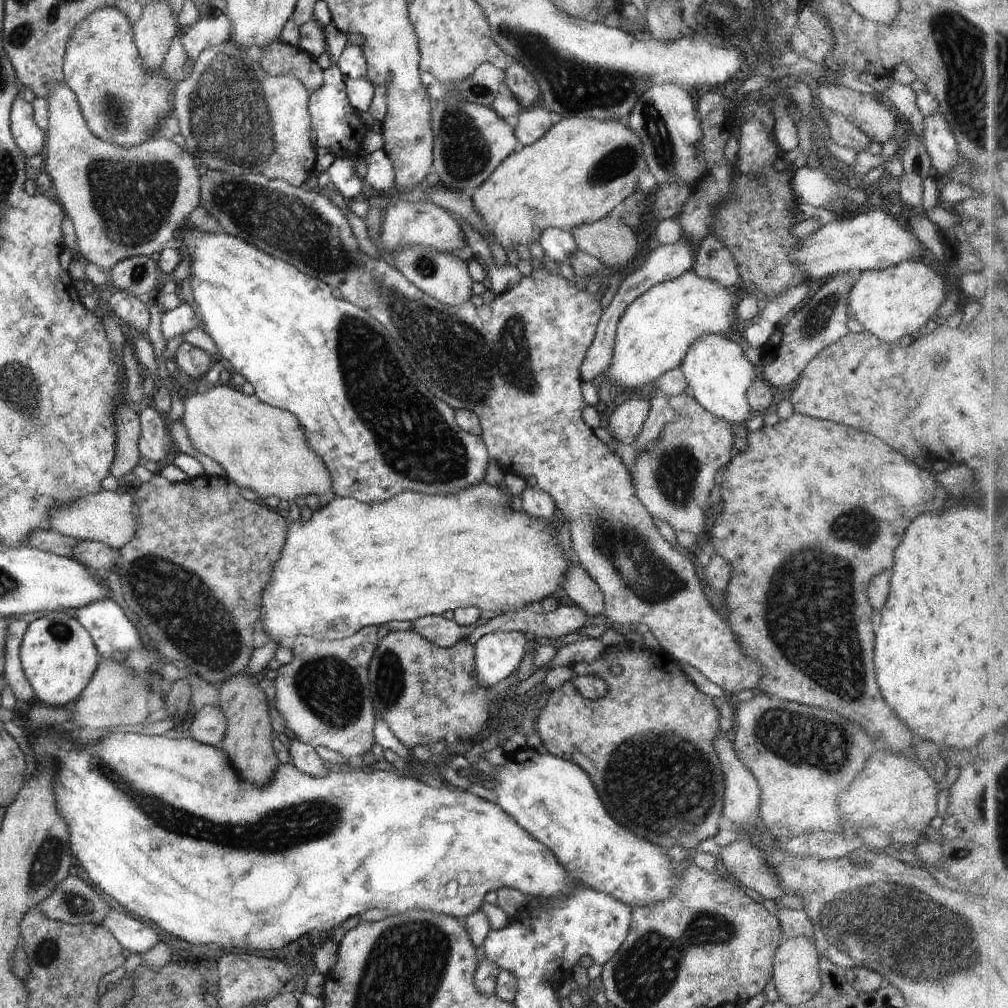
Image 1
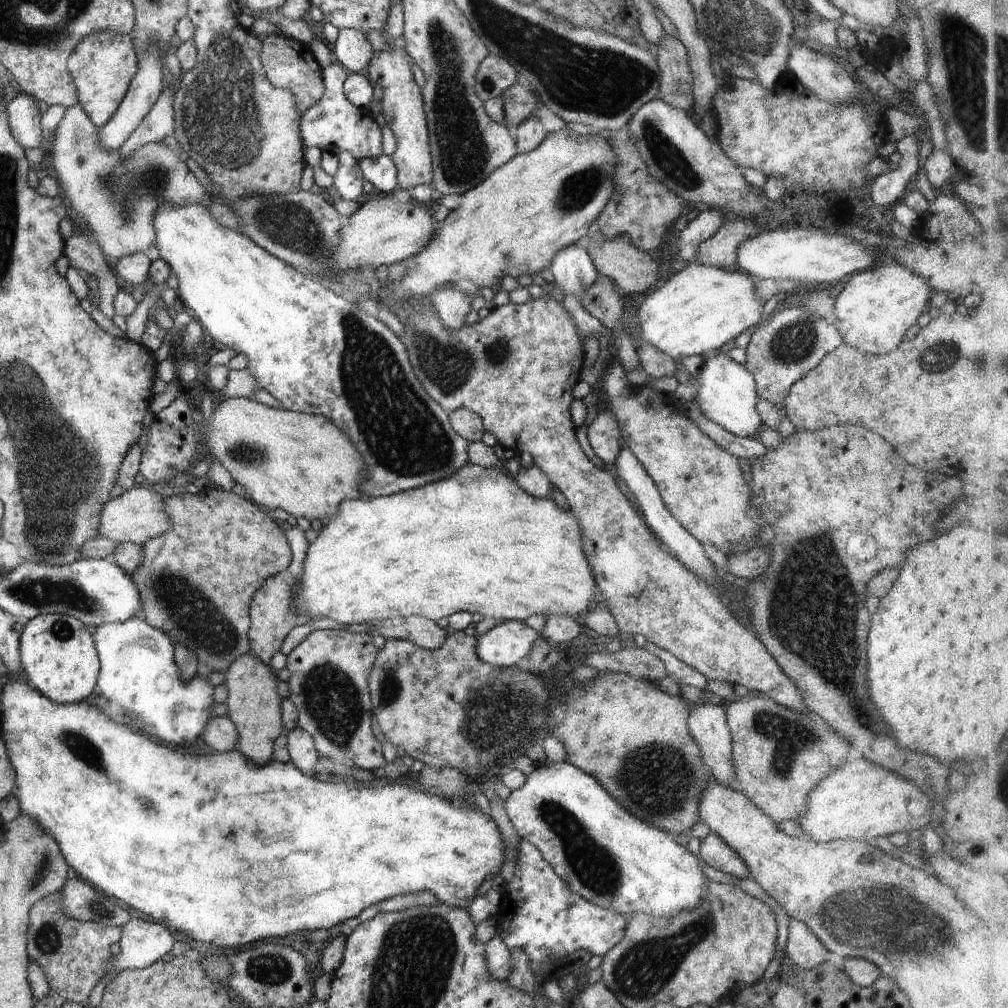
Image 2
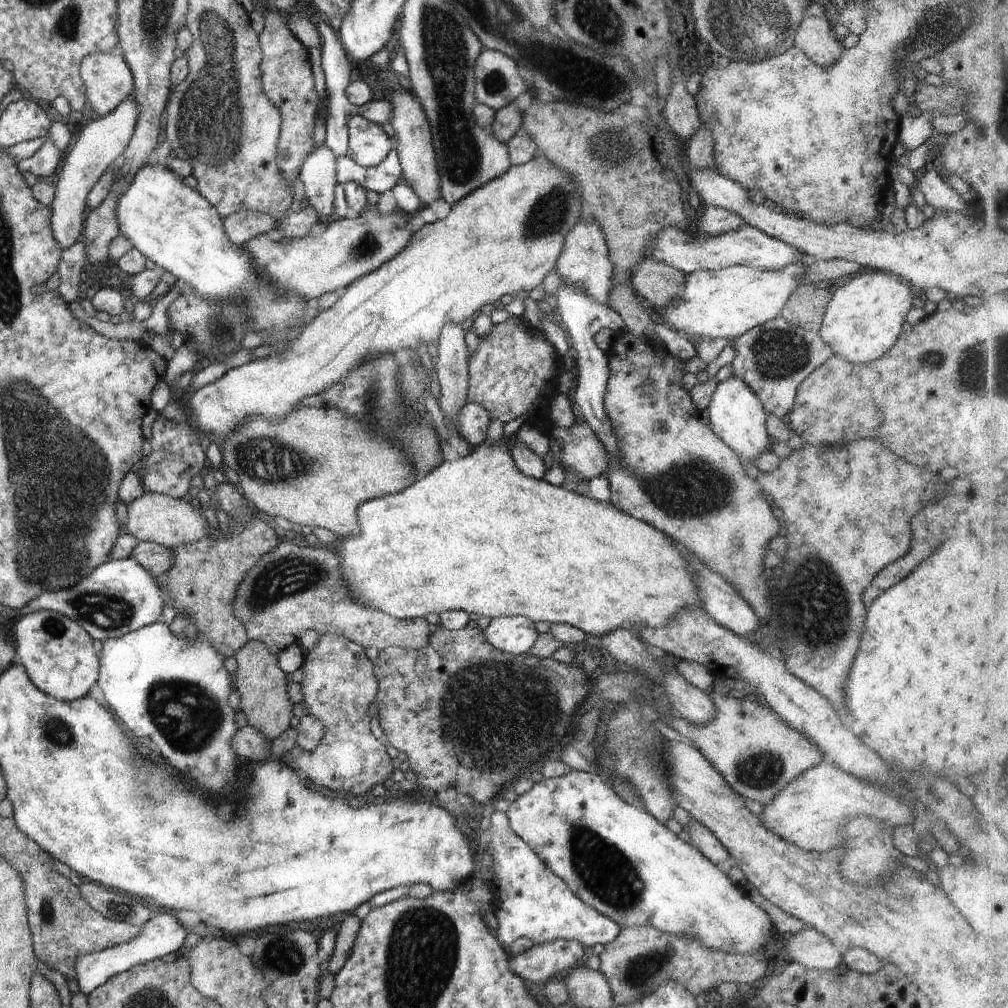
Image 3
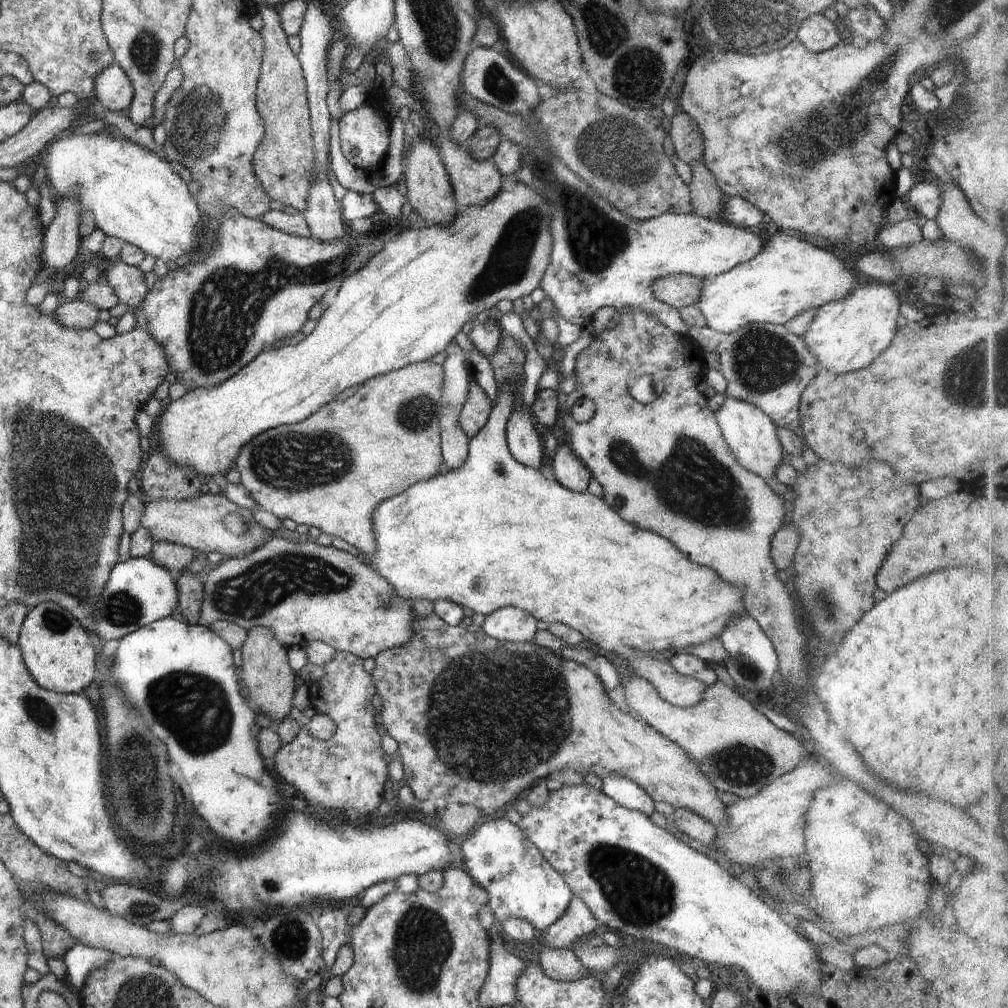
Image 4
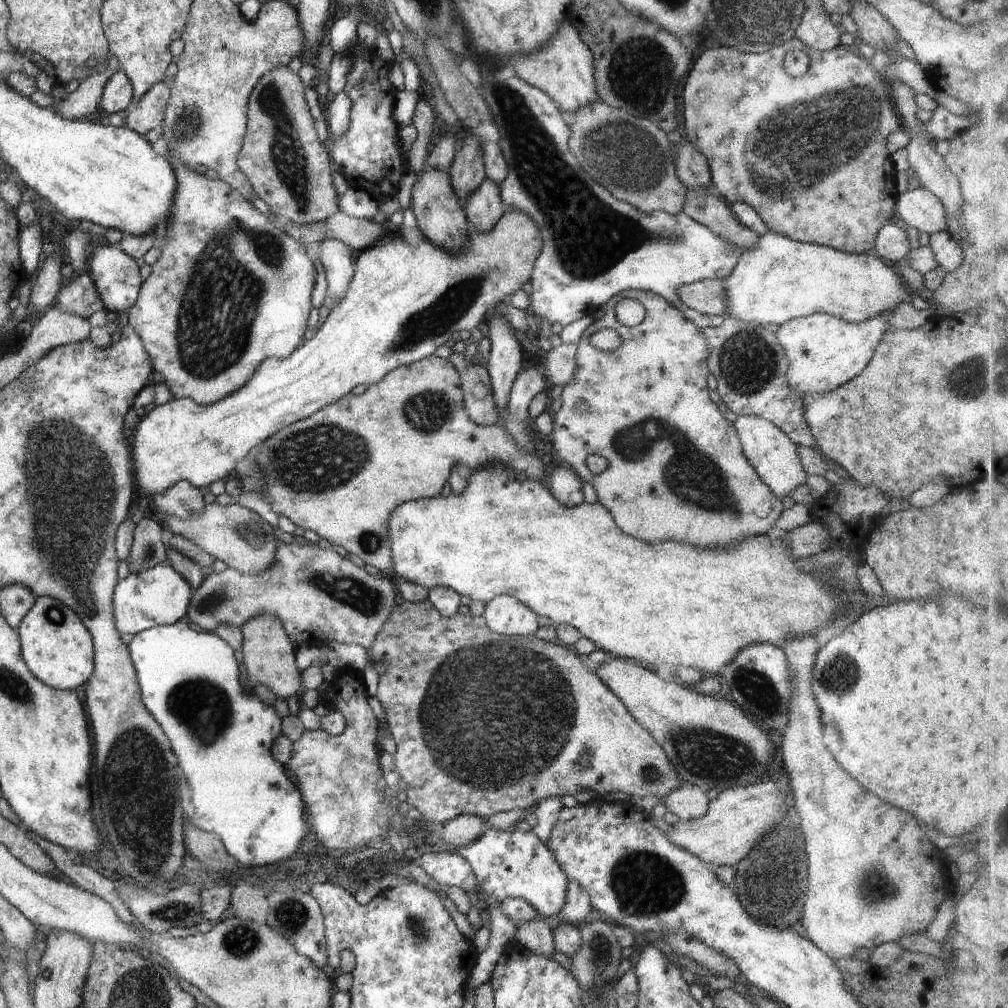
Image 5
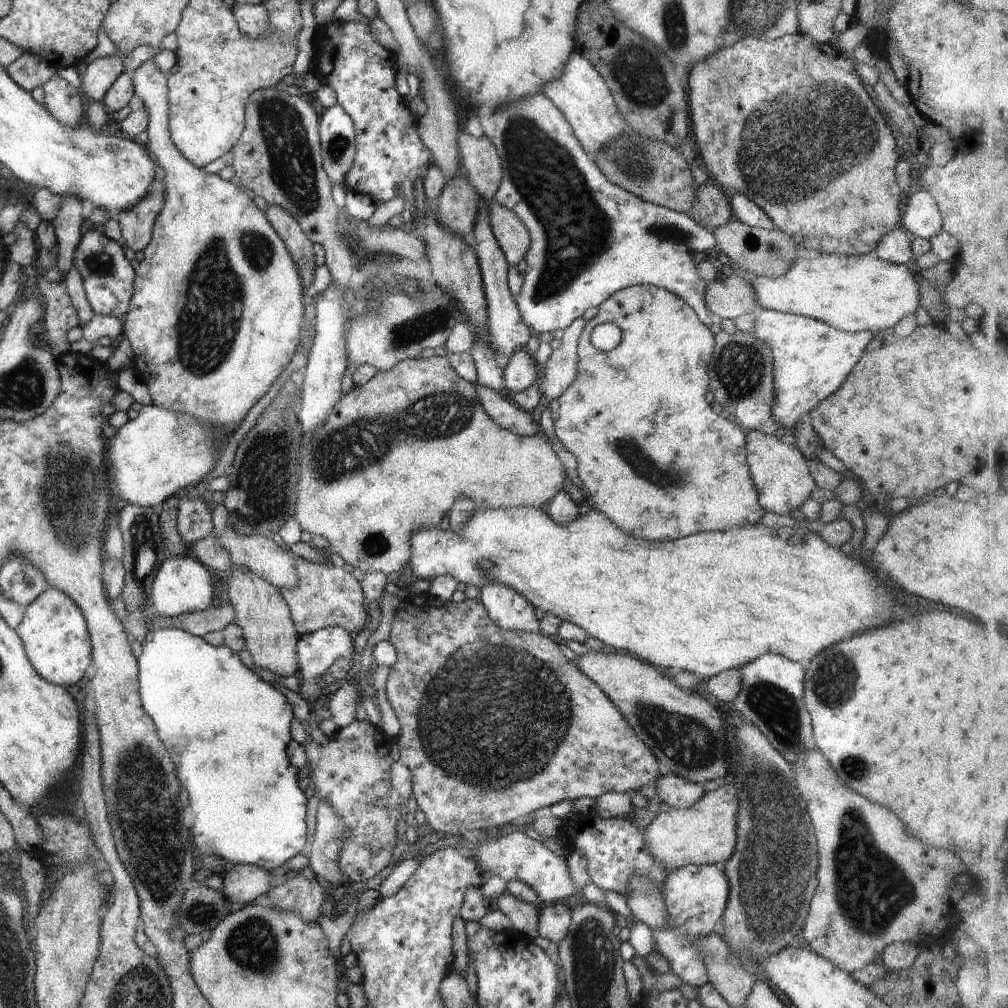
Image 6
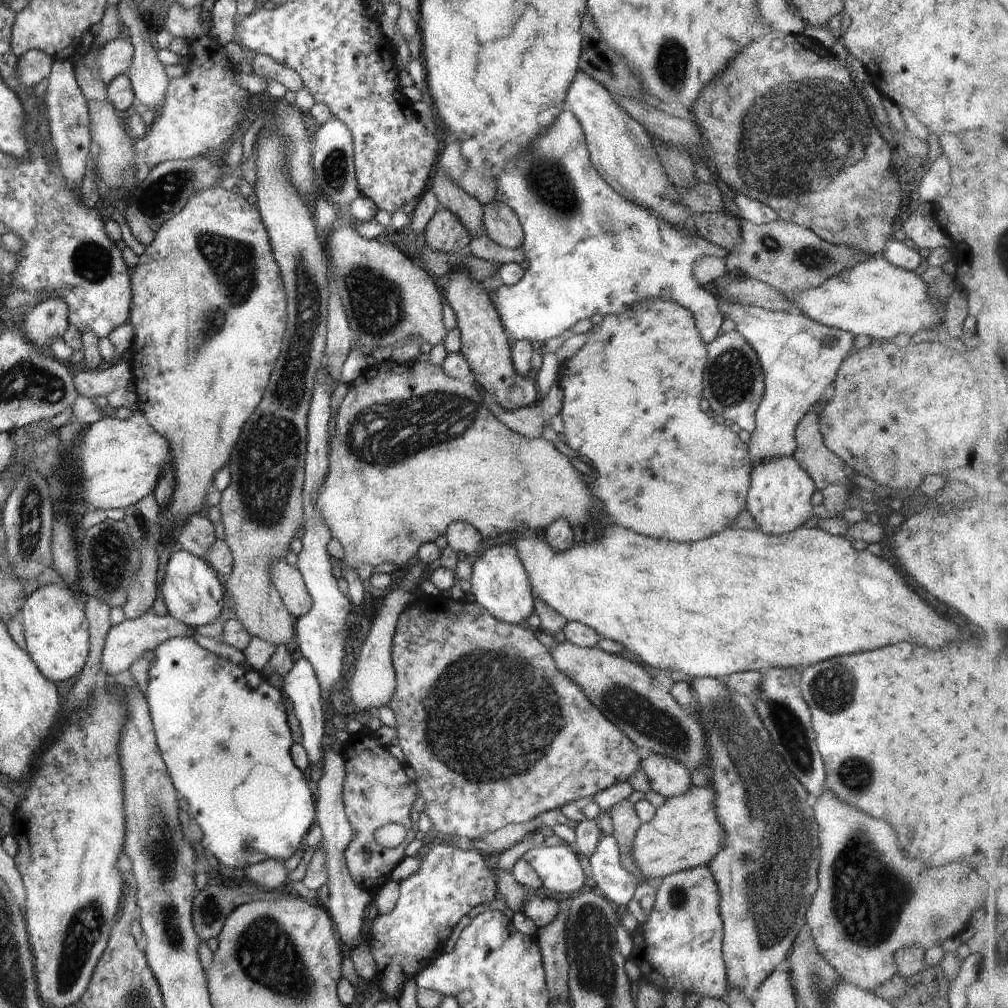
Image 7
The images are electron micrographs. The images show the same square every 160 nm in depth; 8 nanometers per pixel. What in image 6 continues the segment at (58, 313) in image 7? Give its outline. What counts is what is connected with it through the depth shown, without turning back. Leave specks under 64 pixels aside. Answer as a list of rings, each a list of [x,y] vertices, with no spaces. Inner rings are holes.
[[[68,195],[59,208],[57,217],[52,220],[57,237],[55,266],[60,270],[61,280],[64,282],[67,274],[74,268],[74,251],[84,233],[82,225],[93,208],[92,202]]]

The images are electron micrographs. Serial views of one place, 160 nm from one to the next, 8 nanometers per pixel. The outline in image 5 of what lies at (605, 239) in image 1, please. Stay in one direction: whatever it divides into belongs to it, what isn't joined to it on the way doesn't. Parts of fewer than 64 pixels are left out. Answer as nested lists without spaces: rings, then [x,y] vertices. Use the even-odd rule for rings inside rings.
[[[706,279],[680,287],[680,298],[686,305],[705,315],[727,316],[729,294],[724,279]]]

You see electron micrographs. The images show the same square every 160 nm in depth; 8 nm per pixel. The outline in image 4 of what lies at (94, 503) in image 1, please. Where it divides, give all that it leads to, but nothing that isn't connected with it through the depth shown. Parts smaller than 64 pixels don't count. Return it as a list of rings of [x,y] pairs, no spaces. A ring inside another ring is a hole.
[[[207,491],[191,501],[152,500],[145,505],[140,522],[156,541],[176,543],[205,554],[219,552],[224,559],[247,556],[271,538],[268,529],[256,522],[251,510],[234,504],[224,495]]]

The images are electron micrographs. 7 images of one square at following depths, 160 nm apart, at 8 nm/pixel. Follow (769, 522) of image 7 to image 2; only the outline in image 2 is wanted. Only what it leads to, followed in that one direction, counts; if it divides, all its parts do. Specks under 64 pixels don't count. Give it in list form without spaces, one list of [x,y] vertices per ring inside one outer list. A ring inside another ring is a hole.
[[[711,352],[705,357],[697,374],[699,380],[697,395],[700,396],[701,412],[706,418],[737,437],[757,438],[764,424],[756,408],[759,396],[754,377],[741,364],[730,359],[726,353]]]

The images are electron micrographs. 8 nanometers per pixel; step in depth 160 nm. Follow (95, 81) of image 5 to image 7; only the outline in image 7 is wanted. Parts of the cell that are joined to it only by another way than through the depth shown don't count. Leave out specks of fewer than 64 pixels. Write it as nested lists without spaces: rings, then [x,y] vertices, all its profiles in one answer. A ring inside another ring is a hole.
[[[125,35],[108,42],[96,58],[102,82],[108,86],[116,76],[125,75],[131,66],[132,58],[133,45]]]

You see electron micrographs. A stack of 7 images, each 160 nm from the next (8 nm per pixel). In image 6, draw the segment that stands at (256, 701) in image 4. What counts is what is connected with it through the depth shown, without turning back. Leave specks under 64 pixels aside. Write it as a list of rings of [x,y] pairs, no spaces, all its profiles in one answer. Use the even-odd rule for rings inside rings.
[[[234,567],[230,571],[231,578],[222,586],[222,592],[227,594],[234,609],[235,623],[242,629],[245,650],[250,652],[255,666],[270,670],[280,678],[296,675],[299,636],[284,597],[273,584],[248,569]]]

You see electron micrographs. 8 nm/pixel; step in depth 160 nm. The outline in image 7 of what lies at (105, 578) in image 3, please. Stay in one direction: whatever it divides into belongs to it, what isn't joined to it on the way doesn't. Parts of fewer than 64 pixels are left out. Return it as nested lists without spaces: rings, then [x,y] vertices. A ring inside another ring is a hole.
[[[177,548],[171,552],[160,592],[166,603],[168,614],[194,630],[200,626],[212,624],[221,616],[225,590],[217,581],[217,573],[207,561],[189,554],[186,550]]]

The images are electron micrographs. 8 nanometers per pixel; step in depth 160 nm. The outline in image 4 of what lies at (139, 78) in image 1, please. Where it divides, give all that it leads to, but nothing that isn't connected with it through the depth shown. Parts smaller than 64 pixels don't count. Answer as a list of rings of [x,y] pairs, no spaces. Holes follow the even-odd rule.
[[[112,64],[96,77],[94,97],[104,110],[122,112],[131,105],[133,86],[128,75],[119,66]]]

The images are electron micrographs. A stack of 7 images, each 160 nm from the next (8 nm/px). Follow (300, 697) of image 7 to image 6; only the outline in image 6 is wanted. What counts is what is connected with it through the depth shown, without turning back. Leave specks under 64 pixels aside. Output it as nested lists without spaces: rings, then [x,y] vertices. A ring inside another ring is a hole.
[[[326,627],[299,637],[296,645],[297,670],[300,678],[297,693],[306,700],[308,705],[318,700],[322,688],[320,677],[322,674],[328,673],[328,668],[334,664],[334,660],[338,660],[340,656],[352,658],[352,654],[354,654],[353,639],[354,636],[351,636],[344,627]]]

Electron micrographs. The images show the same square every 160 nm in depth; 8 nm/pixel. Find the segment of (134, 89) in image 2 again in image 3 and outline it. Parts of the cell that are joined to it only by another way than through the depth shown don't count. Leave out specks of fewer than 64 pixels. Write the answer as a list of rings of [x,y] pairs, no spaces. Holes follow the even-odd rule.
[[[132,94],[125,98],[116,110],[90,122],[83,131],[80,130],[76,144],[69,154],[64,155],[58,171],[58,182],[55,184],[55,195],[50,206],[51,231],[62,250],[82,240],[84,221],[88,212],[88,193],[98,182],[98,178],[106,172],[106,168],[120,160],[120,156],[132,138],[138,113]]]

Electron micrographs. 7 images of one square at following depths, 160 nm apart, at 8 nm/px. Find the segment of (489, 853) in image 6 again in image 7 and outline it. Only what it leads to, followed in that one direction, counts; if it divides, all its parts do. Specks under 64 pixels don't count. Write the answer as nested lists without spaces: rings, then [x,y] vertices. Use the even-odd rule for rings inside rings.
[[[537,844],[524,852],[522,858],[540,878],[543,892],[574,894],[590,886],[576,854],[566,844],[550,848]]]

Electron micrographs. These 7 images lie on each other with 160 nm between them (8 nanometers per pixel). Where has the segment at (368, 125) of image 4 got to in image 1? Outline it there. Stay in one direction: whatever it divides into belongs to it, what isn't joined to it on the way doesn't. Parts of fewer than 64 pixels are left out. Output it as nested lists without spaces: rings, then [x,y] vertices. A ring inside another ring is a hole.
[[[333,64],[323,71],[323,81],[324,84],[309,98],[311,129],[316,132],[316,146],[325,148],[331,159],[354,158],[364,148],[354,137],[355,126],[361,122],[359,114],[351,107],[348,100],[345,76],[337,65]]]

